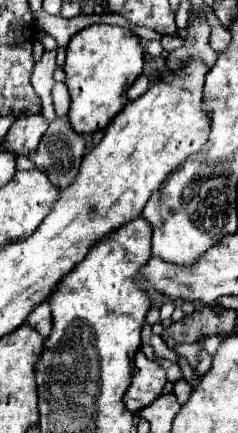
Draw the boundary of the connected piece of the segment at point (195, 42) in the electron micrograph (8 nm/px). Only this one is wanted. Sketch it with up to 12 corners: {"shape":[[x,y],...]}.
{"shape":[[189,20],[185,46],[166,59],[176,71],[181,62],[203,60],[207,70],[217,52],[209,46],[209,24]]}

